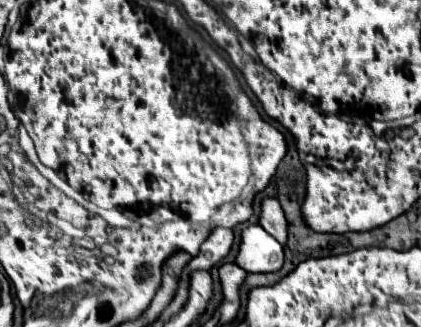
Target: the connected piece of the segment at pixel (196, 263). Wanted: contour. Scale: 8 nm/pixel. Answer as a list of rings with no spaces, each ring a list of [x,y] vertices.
[[[215,227],[209,231],[207,239],[201,243],[199,247],[199,255],[195,255],[187,267],[183,267],[183,273],[185,277],[189,277],[191,271],[195,269],[205,269],[209,271],[217,261],[221,261],[229,249],[231,249],[231,243],[233,243],[233,233],[231,229],[225,229],[225,227]]]

